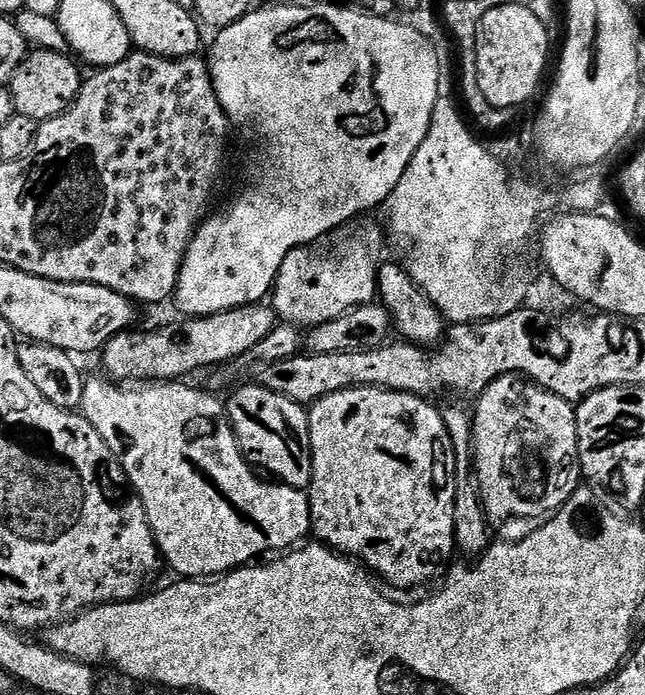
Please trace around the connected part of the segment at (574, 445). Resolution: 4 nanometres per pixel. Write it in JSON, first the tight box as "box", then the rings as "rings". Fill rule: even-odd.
{"box":[472,376,582,525],"rings":[[[499,376],[490,382],[490,386],[486,386],[474,404],[472,463],[484,513],[493,525],[504,524],[507,520],[540,522],[551,517],[582,484],[575,407],[525,377]]]}

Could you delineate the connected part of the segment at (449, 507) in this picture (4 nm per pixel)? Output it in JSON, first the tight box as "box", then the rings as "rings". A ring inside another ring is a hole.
{"box":[306,388,456,588],"rings":[[[347,388],[341,392],[330,394],[326,398],[322,398],[317,404],[311,405],[307,409],[308,414],[308,429],[310,430],[310,450],[312,451],[312,483],[306,489],[308,505],[310,506],[310,514],[312,515],[312,530],[311,535],[315,537],[319,543],[326,548],[333,548],[349,558],[355,558],[359,563],[363,564],[369,572],[375,574],[385,585],[393,584],[396,588],[420,588],[423,584],[428,584],[436,575],[445,571],[446,565],[453,559],[456,552],[456,539],[454,538],[454,490],[456,489],[456,459],[454,458],[454,446],[450,442],[450,434],[444,425],[444,418],[441,409],[435,408],[434,405],[423,396],[415,396],[409,392],[391,392],[385,388]]]}

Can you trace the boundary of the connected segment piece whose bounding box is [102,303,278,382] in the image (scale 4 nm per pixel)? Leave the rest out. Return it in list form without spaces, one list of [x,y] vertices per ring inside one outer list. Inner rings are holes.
[[[251,304],[238,309],[219,312],[203,318],[184,318],[177,328],[160,328],[157,332],[132,332],[125,330],[112,337],[102,349],[104,368],[109,377],[116,382],[176,382],[188,378],[191,372],[204,368],[207,364],[224,364],[227,360],[238,358],[255,351],[258,342],[262,342],[275,328],[278,317],[275,309],[261,304]]]

